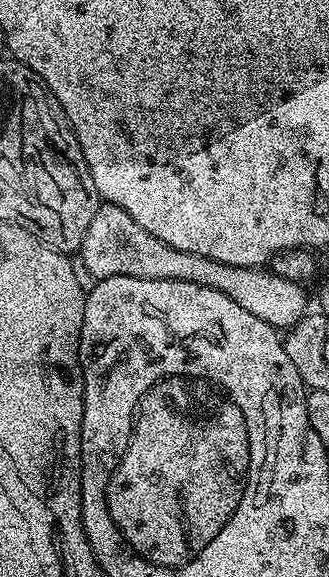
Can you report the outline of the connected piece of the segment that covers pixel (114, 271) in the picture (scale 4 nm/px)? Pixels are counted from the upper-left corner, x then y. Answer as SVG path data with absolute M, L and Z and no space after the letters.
M102 202L97 208L91 225L87 227L87 233L83 237L83 245L79 252L80 266L93 274L94 280L106 279L107 277L143 277L144 279L178 279L194 283L200 287L210 287L227 297L231 297L247 313L255 313L259 321L267 321L267 325L278 329L290 329L295 326L307 314L309 299L305 296L306 288L300 283L292 283L283 277L279 277L271 269L259 267L232 267L223 265L219 261L211 261L207 257L199 257L195 253L183 253L179 249L171 249L159 237L149 235L143 225L132 219L127 212L119 209L114 203Z

